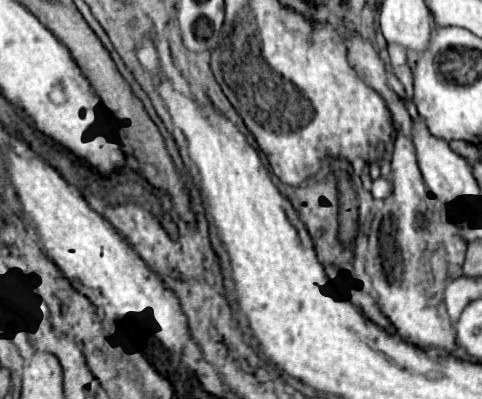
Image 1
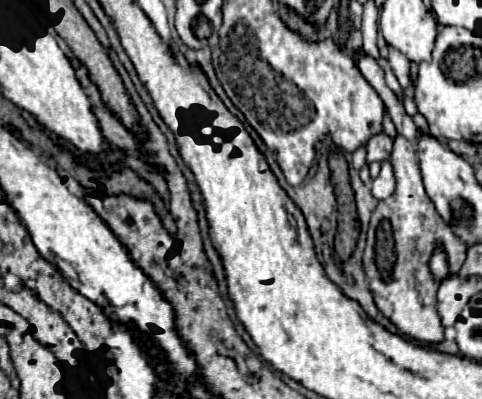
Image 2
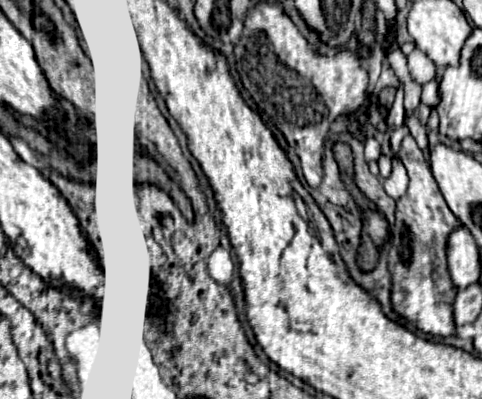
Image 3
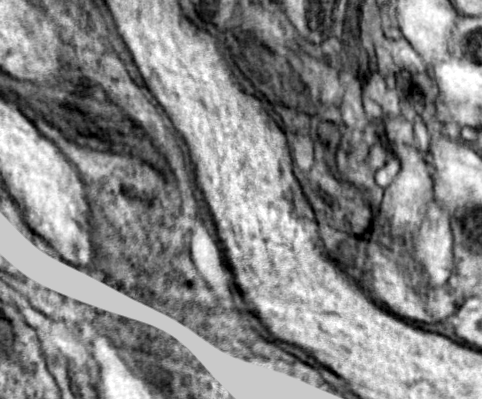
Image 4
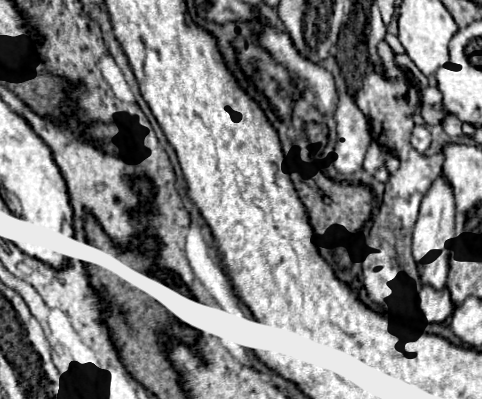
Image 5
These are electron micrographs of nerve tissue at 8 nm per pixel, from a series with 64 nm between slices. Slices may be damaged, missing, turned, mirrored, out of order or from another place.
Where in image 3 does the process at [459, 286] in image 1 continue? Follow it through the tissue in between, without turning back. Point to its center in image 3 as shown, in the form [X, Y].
[468, 304]

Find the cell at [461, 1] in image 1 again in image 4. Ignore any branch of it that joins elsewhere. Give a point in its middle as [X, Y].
[477, 6]

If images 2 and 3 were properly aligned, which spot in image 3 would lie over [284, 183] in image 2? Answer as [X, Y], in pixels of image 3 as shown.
[302, 183]

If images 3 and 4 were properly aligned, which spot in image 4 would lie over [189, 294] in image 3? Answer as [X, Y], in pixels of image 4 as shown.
[177, 286]

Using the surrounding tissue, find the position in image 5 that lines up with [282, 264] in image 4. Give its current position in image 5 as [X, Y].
[279, 265]

